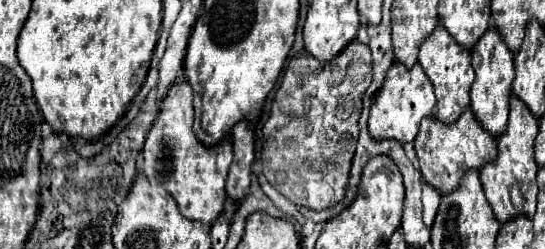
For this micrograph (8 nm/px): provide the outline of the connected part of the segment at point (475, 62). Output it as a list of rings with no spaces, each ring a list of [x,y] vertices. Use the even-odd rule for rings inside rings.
[[[490,28],[472,48],[472,68],[476,72],[476,80],[470,90],[470,108],[478,122],[494,136],[500,136],[506,130],[508,120],[508,98],[514,80],[514,54],[508,50],[502,36]]]

